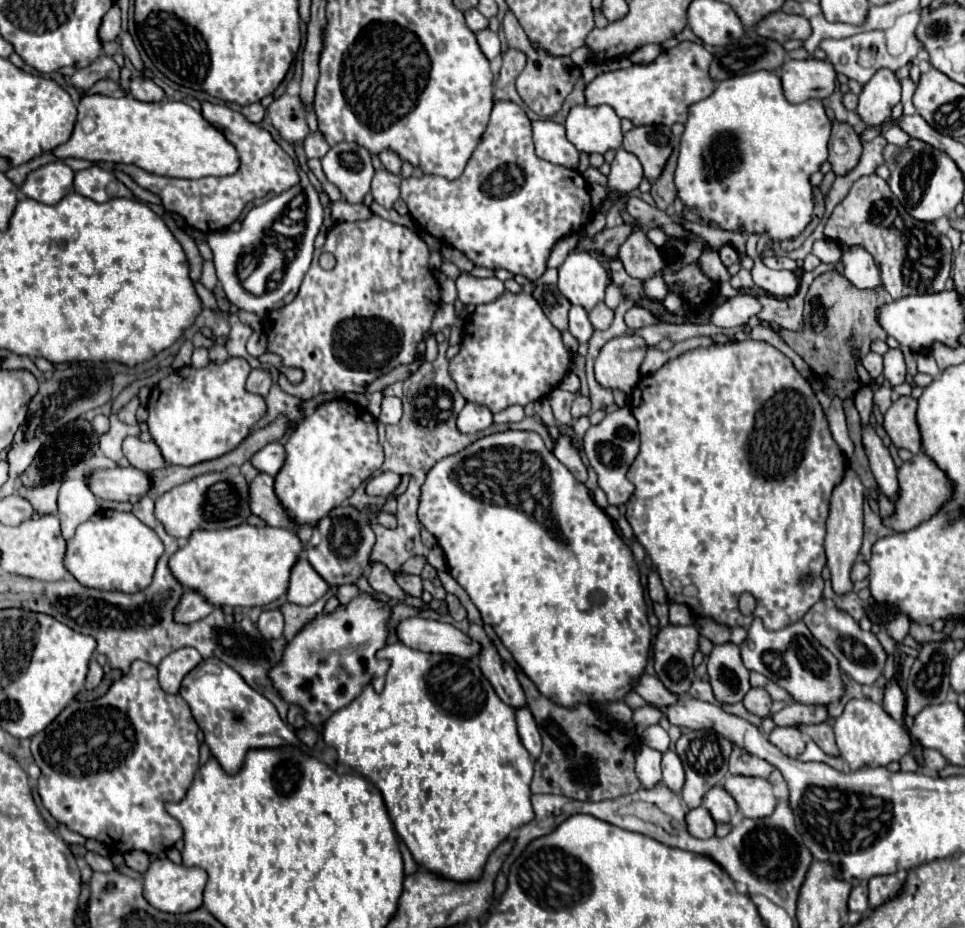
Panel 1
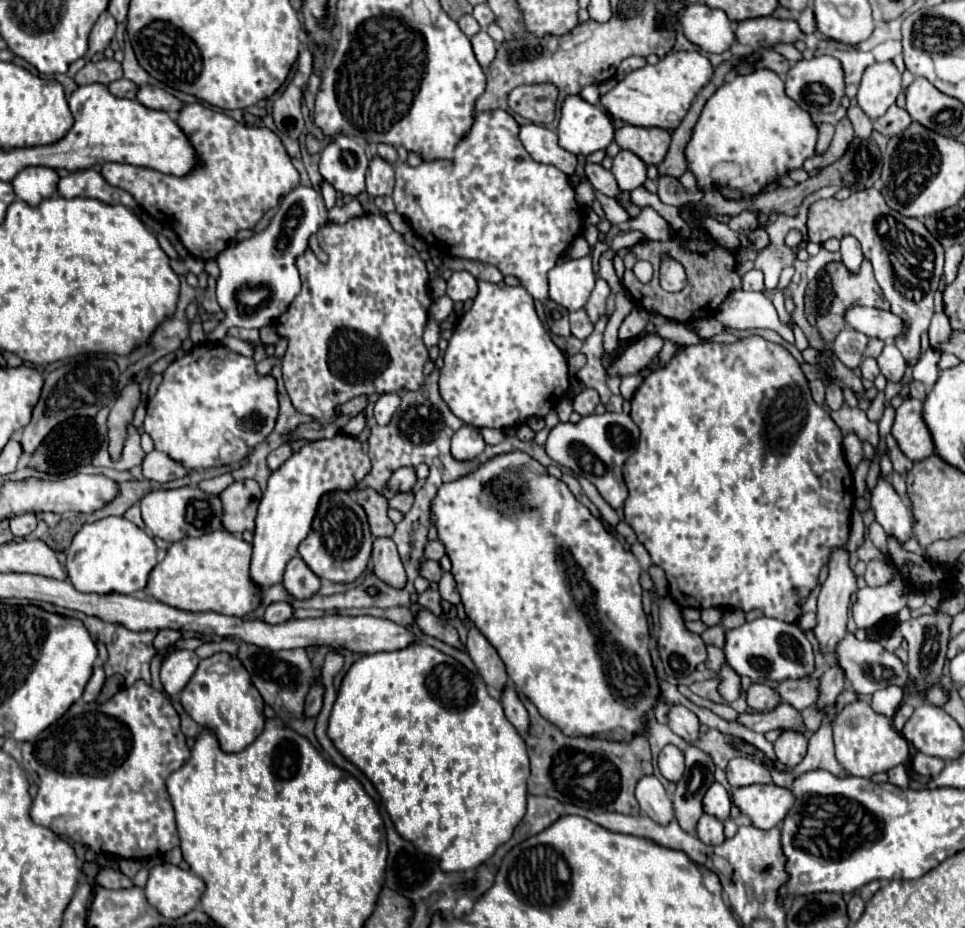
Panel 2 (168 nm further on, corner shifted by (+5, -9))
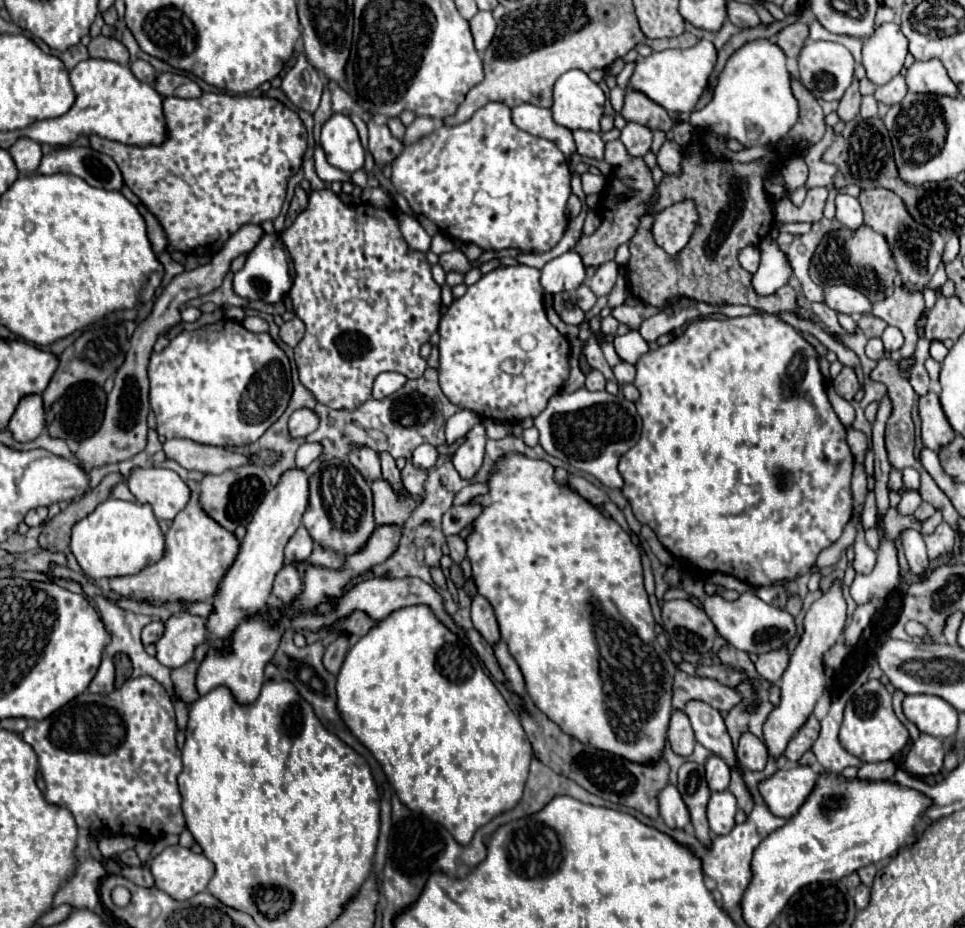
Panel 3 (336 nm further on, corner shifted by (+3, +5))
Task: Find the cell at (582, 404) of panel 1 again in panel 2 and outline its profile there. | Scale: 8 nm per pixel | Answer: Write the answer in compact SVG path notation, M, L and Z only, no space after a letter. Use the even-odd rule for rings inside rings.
M583 390L581 394L575 396L573 410L581 416L589 416L589 414L593 414L597 404L599 404L599 394L595 390Z

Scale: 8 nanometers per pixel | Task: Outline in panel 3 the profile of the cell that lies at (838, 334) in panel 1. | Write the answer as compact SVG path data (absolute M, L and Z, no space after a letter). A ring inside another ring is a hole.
M867 224L859 226L857 230L849 230L841 226L839 230L831 230L819 242L811 258L809 276L815 284L823 288L829 284L857 286L857 290L863 292L871 302L877 302L893 294L893 280L897 276L897 266L895 266L889 242L883 238L883 234L875 232Z

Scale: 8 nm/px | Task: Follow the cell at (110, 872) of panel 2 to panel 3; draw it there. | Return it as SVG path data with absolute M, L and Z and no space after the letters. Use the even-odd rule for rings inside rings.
M123 866L121 876L125 876L131 882L135 882L137 886L145 886L145 888L155 886L155 880L153 880L151 872L145 870L145 868L129 868L129 866Z

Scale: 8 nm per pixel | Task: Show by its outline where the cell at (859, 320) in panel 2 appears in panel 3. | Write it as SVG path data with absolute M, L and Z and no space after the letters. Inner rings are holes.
M843 284L827 286L823 294L825 294L825 304L835 312L843 312L849 316L861 316L871 310L871 302L855 288L849 288Z

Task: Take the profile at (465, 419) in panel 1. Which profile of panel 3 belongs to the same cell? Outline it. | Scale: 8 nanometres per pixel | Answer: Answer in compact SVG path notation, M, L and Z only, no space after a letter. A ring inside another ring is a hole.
M479 422L467 434L465 444L461 444L453 454L453 466L457 468L461 478L471 480L479 472L483 464L483 452L485 452L485 426L483 422Z

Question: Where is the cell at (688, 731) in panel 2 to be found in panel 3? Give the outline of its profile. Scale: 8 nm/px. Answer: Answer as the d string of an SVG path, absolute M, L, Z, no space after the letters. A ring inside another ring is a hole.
M691 700L685 706L685 714L691 720L693 732L695 732L695 740L699 744L703 744L707 750L711 750L713 754L721 756L731 768L735 768L739 774L743 774L743 768L737 760L735 748L731 744L731 736L723 724L721 714L709 706L709 704L701 704L697 700Z

